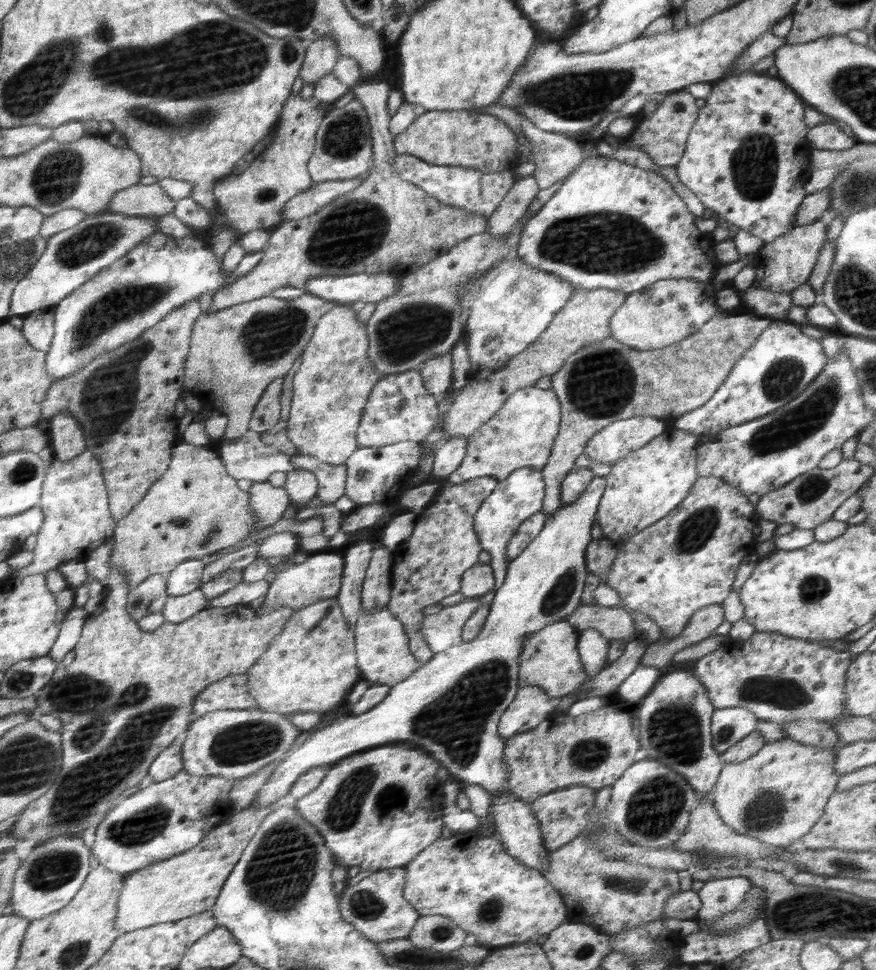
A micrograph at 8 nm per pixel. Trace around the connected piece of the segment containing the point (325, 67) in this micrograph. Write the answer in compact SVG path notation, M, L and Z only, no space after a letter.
M328 36L316 38L308 45L307 60L304 61L302 83L316 85L322 78L328 77L339 60L339 47Z

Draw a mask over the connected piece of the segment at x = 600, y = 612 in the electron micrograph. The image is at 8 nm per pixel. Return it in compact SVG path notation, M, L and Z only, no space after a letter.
M581 604L565 621L579 632L594 628L608 641L620 640L628 644L638 638L631 615L624 608Z

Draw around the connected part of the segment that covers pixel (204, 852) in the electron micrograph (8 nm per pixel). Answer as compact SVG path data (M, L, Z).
M282 799L262 810L250 805L235 814L229 823L214 829L196 848L126 875L127 888L119 901L116 928L130 933L170 921L178 922L214 909L224 885L244 856L246 845L250 844L268 814L281 806L284 806Z

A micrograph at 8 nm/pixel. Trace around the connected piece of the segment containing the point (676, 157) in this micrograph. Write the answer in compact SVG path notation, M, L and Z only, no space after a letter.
M683 90L672 92L652 115L640 121L640 128L628 139L630 146L642 150L658 166L675 167L686 152L687 141L690 140L690 132L699 118L699 112L696 99L690 93Z

